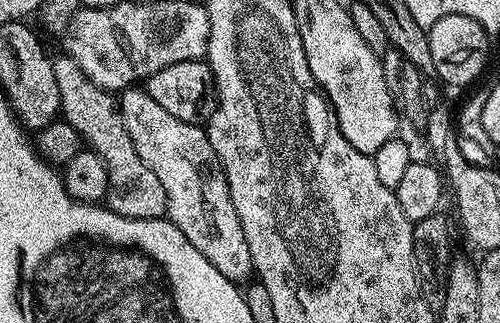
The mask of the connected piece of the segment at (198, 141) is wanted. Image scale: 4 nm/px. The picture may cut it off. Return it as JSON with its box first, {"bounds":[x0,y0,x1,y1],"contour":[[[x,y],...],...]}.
{"bounds":[119,86,253,282],"contour":[[[140,86],[123,89],[119,93],[120,113],[122,122],[126,126],[126,134],[130,134],[130,142],[134,142],[134,150],[138,150],[138,158],[154,170],[158,182],[162,182],[162,190],[166,190],[166,202],[168,203],[167,219],[172,221],[186,238],[190,238],[190,246],[198,250],[207,258],[225,278],[233,282],[247,281],[253,275],[252,255],[250,246],[246,244],[246,234],[242,230],[242,222],[238,218],[238,210],[234,208],[234,202],[230,196],[230,186],[224,173],[224,167],[220,159],[214,154],[214,146],[210,146],[210,138],[207,131],[199,124],[182,122],[182,118],[174,118],[150,98],[147,90]]]}

